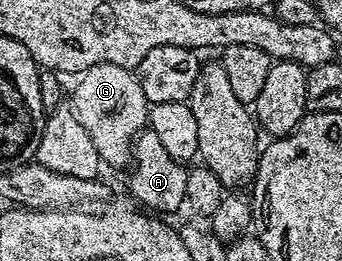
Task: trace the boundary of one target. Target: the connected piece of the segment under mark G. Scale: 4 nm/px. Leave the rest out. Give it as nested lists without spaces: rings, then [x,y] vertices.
[[[101,63],[78,74],[76,81],[79,82],[75,85],[75,94],[72,97],[70,94],[69,104],[77,119],[81,119],[81,127],[89,131],[100,162],[104,166],[130,166],[135,139],[149,125],[149,102],[145,99],[145,91],[141,91],[138,76],[125,67]]]

